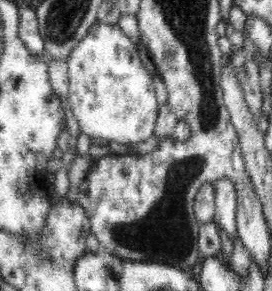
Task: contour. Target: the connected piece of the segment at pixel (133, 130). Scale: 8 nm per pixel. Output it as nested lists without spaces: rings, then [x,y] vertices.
[[[96,21],[88,35],[72,49],[68,55],[70,108],[78,120],[82,135],[96,142],[109,145],[123,143],[132,146],[146,141],[154,135],[154,127],[158,117],[159,105],[155,97],[153,76],[142,64],[138,46],[124,35],[118,25],[107,25]]]

